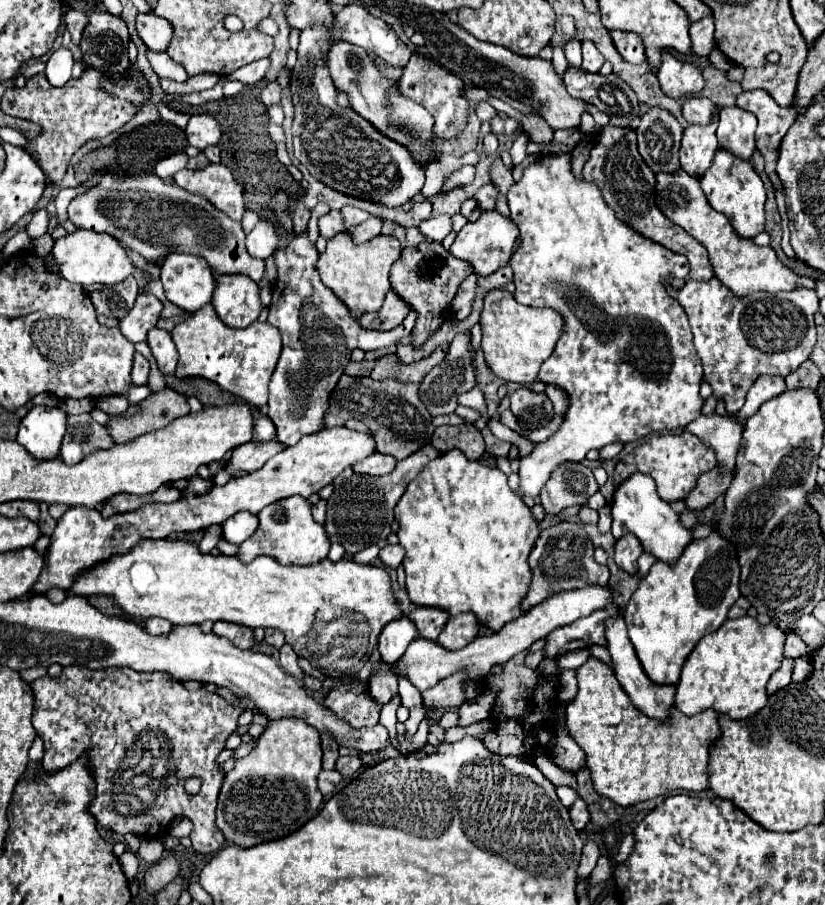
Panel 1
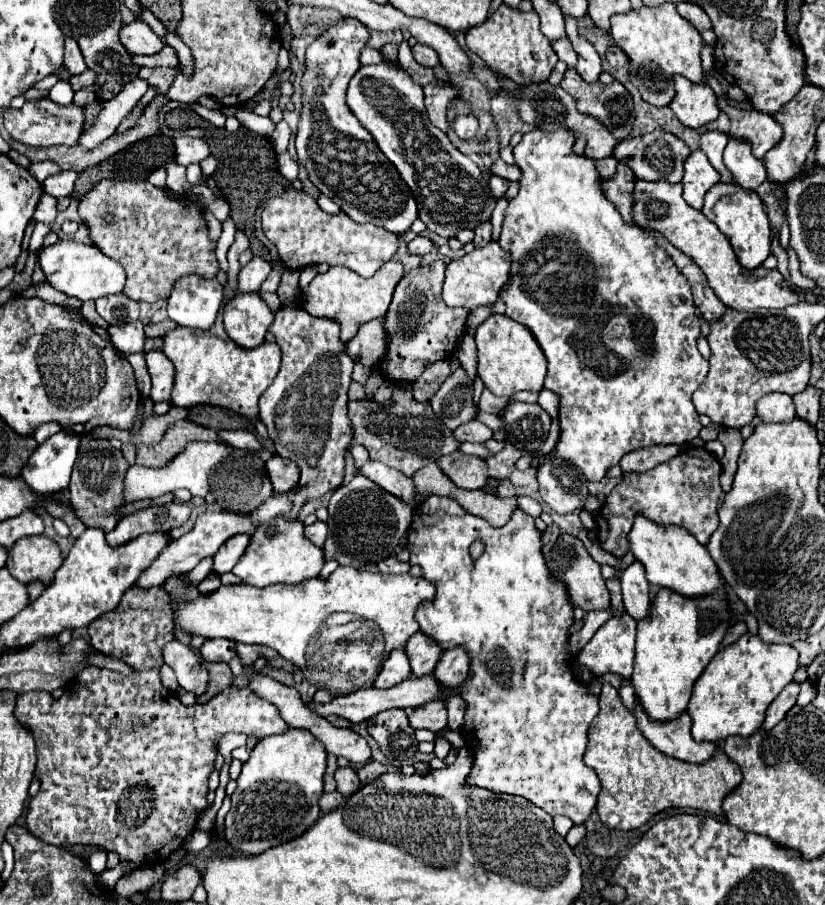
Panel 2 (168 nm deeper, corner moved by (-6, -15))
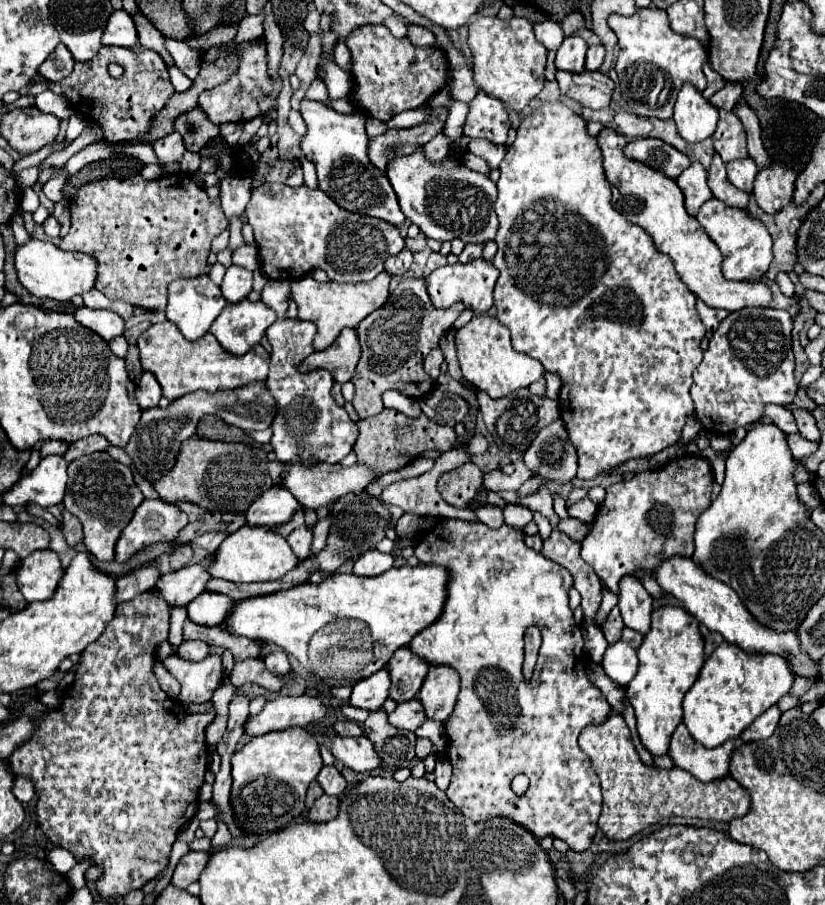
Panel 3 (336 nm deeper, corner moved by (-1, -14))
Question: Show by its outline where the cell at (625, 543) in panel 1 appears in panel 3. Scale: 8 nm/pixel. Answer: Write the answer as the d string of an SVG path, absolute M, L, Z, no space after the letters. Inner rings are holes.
M623 576L619 582L619 604L621 616L627 628L647 632L651 626L653 598L635 576Z

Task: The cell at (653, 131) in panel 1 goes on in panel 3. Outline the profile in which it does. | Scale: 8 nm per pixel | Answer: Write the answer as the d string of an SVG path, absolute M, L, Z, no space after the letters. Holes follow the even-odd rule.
M635 138L625 146L625 156L641 162L669 178L677 178L691 160L659 138Z

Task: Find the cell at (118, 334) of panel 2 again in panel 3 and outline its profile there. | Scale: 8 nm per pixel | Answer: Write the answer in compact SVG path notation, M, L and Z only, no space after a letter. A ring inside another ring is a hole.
M77 308L75 320L81 322L85 328L97 332L107 342L111 342L113 338L125 334L125 320L119 314L111 312L111 310Z

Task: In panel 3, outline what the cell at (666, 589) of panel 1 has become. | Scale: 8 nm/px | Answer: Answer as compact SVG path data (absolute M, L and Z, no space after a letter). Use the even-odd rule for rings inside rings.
M661 606L657 610L653 610L653 622L651 622L651 630L643 636L641 646L637 648L637 658L639 658L639 670L635 674L635 678L627 684L627 700L631 702L631 706L635 708L635 718L637 718L637 732L639 738L643 742L643 746L653 754L665 754L669 748L669 738L673 734L673 730L677 728L677 724L683 718L683 696L685 692L693 686L693 682L699 676L699 670L705 662L705 640L699 632L699 622L687 614L687 610L679 608L679 606Z

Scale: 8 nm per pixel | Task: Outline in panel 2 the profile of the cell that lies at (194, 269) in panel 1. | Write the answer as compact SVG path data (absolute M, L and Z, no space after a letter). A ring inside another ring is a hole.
M180 277L168 299L168 317L176 325L208 331L218 317L222 299L224 291L218 279Z

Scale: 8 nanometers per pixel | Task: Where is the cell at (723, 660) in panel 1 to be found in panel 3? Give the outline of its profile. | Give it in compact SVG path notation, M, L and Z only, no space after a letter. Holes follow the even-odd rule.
M723 642L703 664L699 678L685 694L683 722L693 740L705 748L735 740L769 706L789 692L793 674L779 654L749 654L737 644Z

